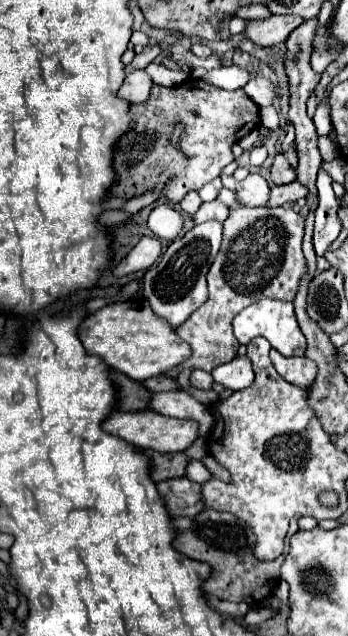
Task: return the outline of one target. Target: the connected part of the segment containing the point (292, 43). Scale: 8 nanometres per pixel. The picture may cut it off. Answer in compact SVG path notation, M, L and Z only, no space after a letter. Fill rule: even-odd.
M317 17L309 19L309 21L303 21L303 23L297 27L297 31L291 31L291 35L287 37L287 41L285 41L287 49L289 49L289 51L297 51L297 47L305 47L305 51L309 51L317 27L319 27Z

